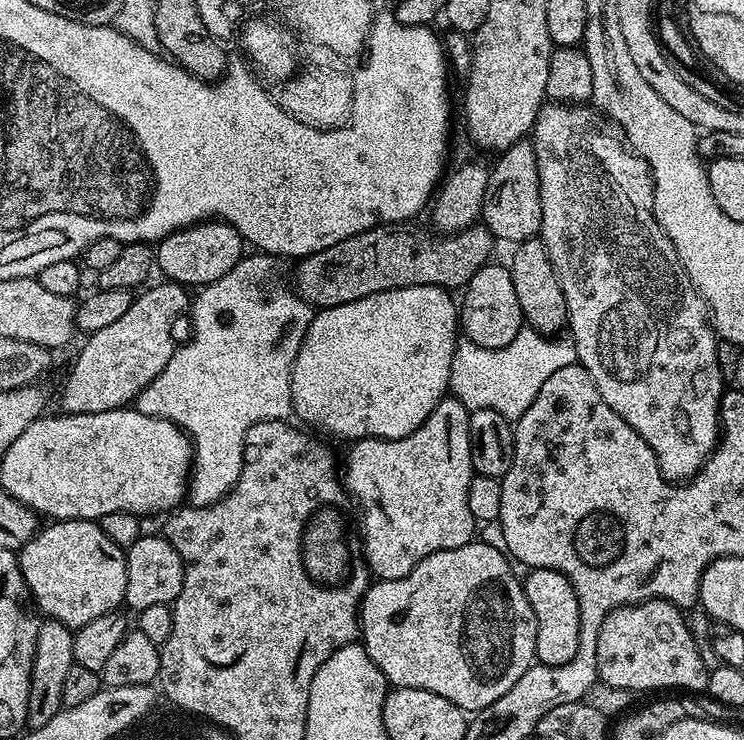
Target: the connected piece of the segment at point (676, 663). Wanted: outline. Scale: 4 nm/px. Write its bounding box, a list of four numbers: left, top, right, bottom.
[596,600,709,694]

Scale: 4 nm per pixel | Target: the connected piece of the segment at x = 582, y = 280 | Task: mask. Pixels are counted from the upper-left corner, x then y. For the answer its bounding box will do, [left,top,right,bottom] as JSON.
[530,103,726,482]

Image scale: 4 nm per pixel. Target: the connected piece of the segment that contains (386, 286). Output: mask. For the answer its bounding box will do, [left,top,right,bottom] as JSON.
[295,222,494,310]

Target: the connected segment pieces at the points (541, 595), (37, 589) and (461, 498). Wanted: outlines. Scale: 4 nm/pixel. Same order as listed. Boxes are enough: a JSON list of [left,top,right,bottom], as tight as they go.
[[523,568,580,666],[18,520,128,630],[342,398,478,580]]

